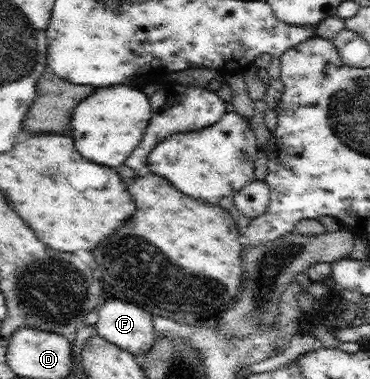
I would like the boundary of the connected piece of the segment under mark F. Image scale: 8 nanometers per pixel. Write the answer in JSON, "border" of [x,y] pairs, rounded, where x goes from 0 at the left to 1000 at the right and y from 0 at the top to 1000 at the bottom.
{"border":[[[303,784],[276,792],[259,823],[268,842],[254,865],[270,889],[362,939],[408,923],[424,876],[397,818]]]}

